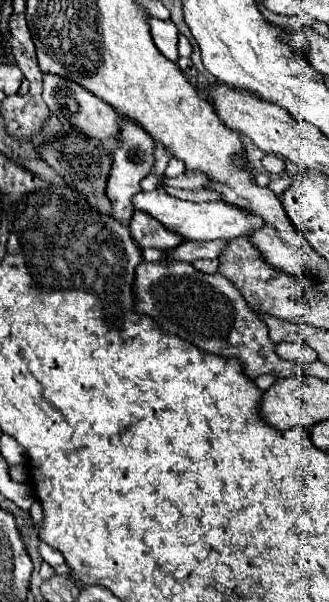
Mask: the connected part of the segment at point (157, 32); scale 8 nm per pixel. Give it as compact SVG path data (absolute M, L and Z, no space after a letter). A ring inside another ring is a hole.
M156 17L150 19L150 33L152 33L156 47L160 49L160 53L164 57L168 57L170 61L180 59L180 55L178 55L178 29L170 19L168 21L162 21Z

